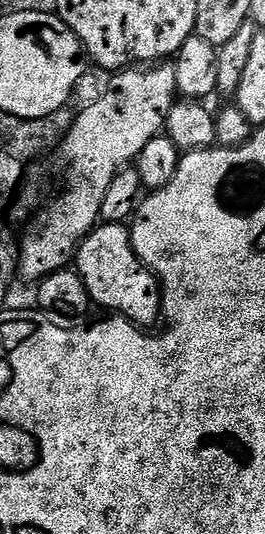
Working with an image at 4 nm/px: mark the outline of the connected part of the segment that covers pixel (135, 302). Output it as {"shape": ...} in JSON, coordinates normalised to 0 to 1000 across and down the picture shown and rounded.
{"shape":[[[400,418],[355,425],[351,434],[294,461],[283,506],[328,534],[328,549],[355,569],[400,575],[400,584],[491,597],[502,607],[562,616],[611,588],[608,534],[589,515],[536,493],[502,464],[502,444],[472,418]]]}

